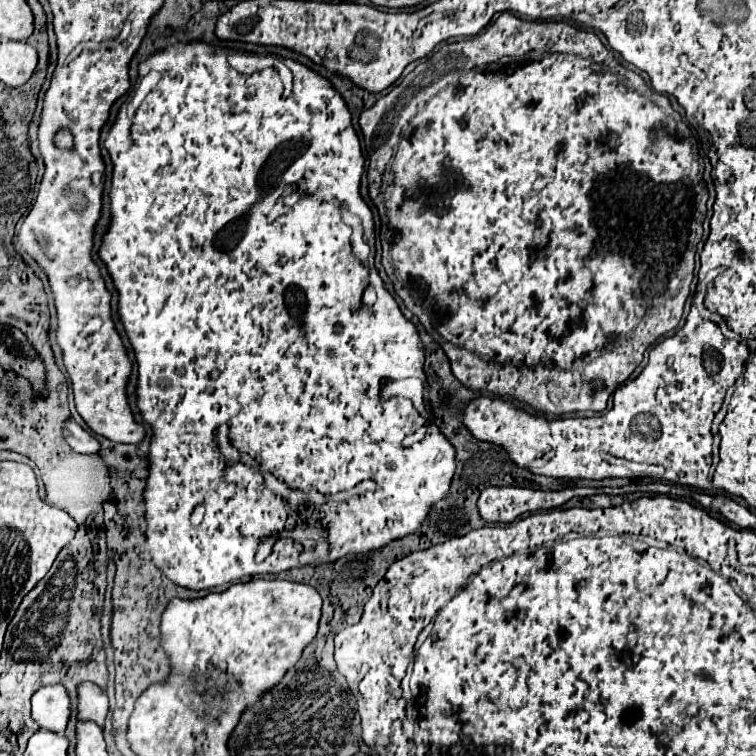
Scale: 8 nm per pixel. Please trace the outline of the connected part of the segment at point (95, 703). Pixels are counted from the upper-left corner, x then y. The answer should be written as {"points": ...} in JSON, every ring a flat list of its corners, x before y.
{"points":[[83,682,79,686,79,720,95,722,99,728,103,728,107,712,109,712,107,694,99,686]]}

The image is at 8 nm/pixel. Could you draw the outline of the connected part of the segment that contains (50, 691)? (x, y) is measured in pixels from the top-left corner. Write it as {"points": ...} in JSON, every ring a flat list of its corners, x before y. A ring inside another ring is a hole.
{"points":[[51,684,39,688,31,698,31,706,33,706,33,720,41,728,49,728,57,734,65,732,71,716,71,700,63,684]]}

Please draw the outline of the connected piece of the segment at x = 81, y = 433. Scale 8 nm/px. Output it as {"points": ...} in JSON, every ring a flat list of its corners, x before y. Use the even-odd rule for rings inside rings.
{"points":[[69,420,65,424,65,440,69,442,69,446,79,452,79,454,99,454,101,452,101,444,95,436,91,436,89,432,85,432,77,422]]}

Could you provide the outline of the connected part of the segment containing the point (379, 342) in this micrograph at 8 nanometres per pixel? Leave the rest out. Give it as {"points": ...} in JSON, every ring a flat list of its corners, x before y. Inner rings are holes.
{"points":[[203,42,169,46,167,50,149,56,143,64,139,65,140,76,154,70,161,74,161,80,155,86,155,90,151,90,145,96,145,100,141,102,141,106,135,110,135,114,131,118,127,116,125,106,121,106,119,116,117,116,115,124,111,126,109,136,105,140,105,148,109,150,111,160,113,160,111,226,103,238,99,256,107,264,109,274,119,292,121,322,135,348,135,356,137,356,137,364,139,364,137,406,143,414,143,420,147,424,151,424,151,428,153,428,151,452,149,452,151,472,149,472,147,488,145,488,145,504,149,506,149,510,147,510,147,546,149,546,155,566,175,586,181,586,187,590,209,590,209,588,227,584,231,580,237,580,241,576,277,574,277,572,283,572,289,568,299,567,299,555,302,547,298,543,291,544,290,538,277,539,271,556,265,562,259,562,259,564,255,562,255,552,257,552,259,542,265,540,269,534,277,534,277,530,285,530,287,524,290,524,290,528,293,523,306,522,311,526,324,527,329,534,330,562,334,562,345,554,351,554,351,552,369,552,375,548,381,548,381,546,385,546,385,542,391,542,393,538,413,534,425,520,429,506,433,506,437,500,443,498,443,494,447,494,449,482,451,482,453,470,455,470,455,450,453,450,453,446,449,446,449,442,445,442,445,438,441,438,439,432,431,432,431,436,423,436,419,442,415,442,409,448,401,446,401,438,405,438,405,434,415,434,423,426,423,420,417,414,417,410,409,398,403,395,393,396,387,402,379,398,379,392,381,392,379,378,387,378,389,382,393,382,397,378,421,378,425,358,423,358,423,350,419,346,417,328,401,314,395,298,385,290,383,280,379,278,379,274,373,266,373,254,375,254,373,216,371,216,369,206,363,202,363,198,359,194,359,182,361,182,365,160,361,154,359,138,351,126,351,114,349,114,343,98,329,84,329,80,321,78,319,74,315,74,313,70,309,70,303,64,297,64,294,60,278,56,276,59,283,68,283,77,274,67,263,69,263,72,255,72,253,76,241,76,239,72,235,72,229,66,225,50,221,50,221,48,213,48],[369,282,373,284,377,300,373,302,373,306,363,306,363,288],[223,422,229,424,231,440,241,452,253,454,253,458,263,466,263,470,269,470,273,476,279,476,279,480,285,480,287,484,291,484,295,488,301,488,301,490,313,488,323,494,337,494,341,490,349,490,349,488,357,486,363,480,375,480,381,486,381,490,369,491,357,498,353,496,344,504,329,502,329,504,316,508,308,507,308,510,302,504,300,511,303,517,293,517,292,519,289,517,289,510,291,510,289,504,265,486,261,470,253,470,245,464,227,466,227,460,219,452,217,434,215,434,219,424,223,424],[201,503,205,505,205,520,199,526,193,526,189,522,189,516]]}

